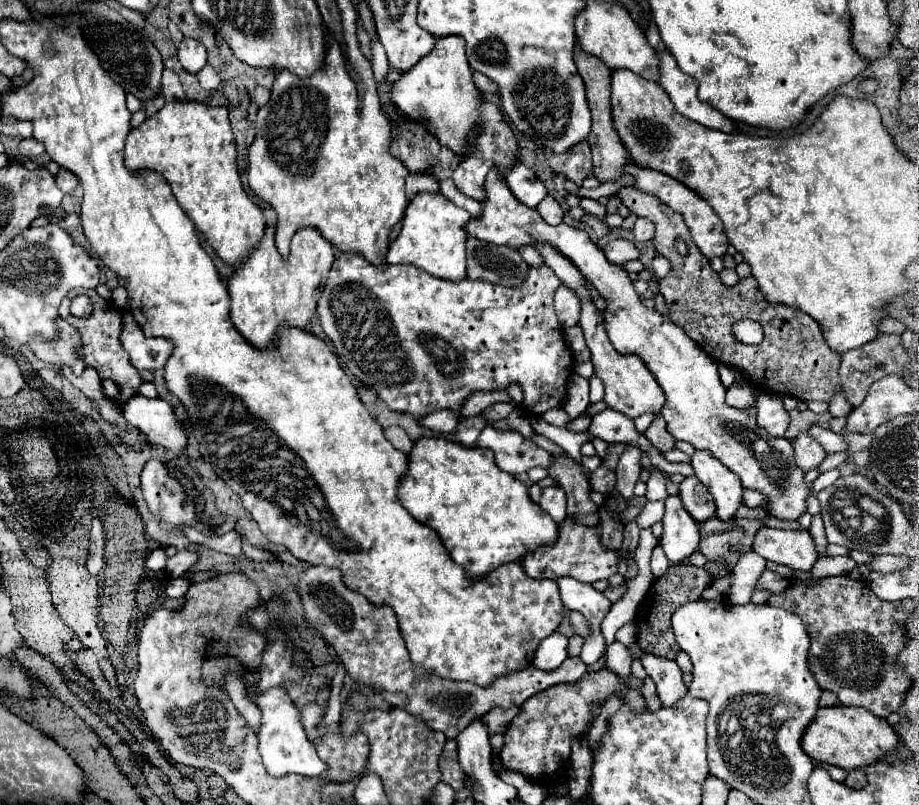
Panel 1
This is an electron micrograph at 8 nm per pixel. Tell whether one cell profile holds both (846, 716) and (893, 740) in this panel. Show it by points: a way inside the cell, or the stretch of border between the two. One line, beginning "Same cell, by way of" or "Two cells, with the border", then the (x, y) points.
Same cell, by way of (857, 716)

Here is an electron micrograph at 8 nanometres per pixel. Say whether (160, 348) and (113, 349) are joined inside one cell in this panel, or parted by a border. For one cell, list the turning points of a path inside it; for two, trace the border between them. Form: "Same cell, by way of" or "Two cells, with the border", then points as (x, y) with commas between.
Two cells, with the border (124, 313), (124, 329), (120, 340), (124, 345), (125, 351), (129, 354), (130, 362), (139, 372)

